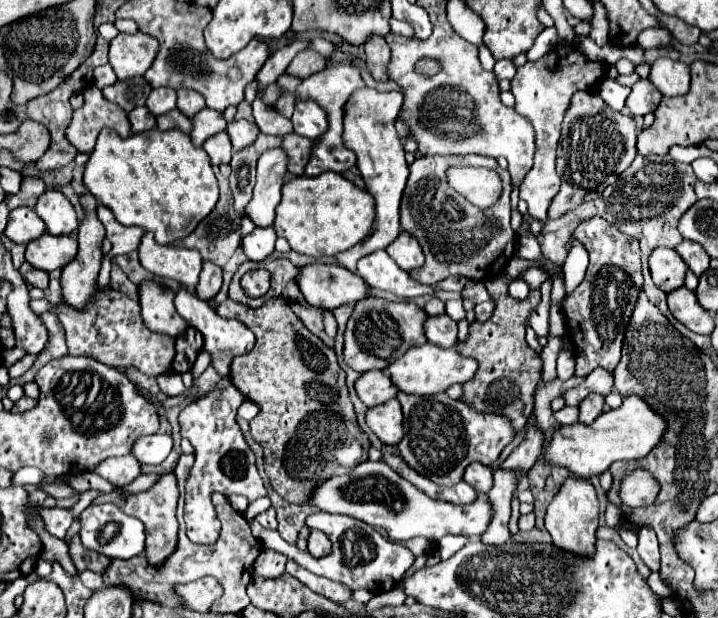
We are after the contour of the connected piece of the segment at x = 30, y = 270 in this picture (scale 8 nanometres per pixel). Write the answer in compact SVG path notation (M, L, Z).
M25 262L21 268L19 268L19 272L21 272L21 276L25 278L25 282L27 284L31 284L31 286L37 286L37 288L47 288L47 284L49 284L49 274L45 272L45 270L37 270L37 268L33 268L29 262Z

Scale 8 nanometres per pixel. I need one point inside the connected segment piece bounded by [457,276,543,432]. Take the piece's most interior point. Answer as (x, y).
(509, 370)

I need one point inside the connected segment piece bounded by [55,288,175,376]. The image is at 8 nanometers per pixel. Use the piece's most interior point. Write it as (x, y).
(112, 331)

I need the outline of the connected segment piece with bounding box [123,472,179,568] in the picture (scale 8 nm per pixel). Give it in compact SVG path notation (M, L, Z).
M163 474L149 490L139 492L139 494L131 494L127 498L127 502L123 504L123 512L139 518L145 524L145 556L149 560L149 564L153 564L155 568L159 568L161 564L165 564L165 560L175 552L177 548L177 532L179 532L179 522L175 518L175 510L177 510L177 482L175 482L175 474Z

